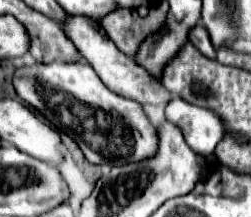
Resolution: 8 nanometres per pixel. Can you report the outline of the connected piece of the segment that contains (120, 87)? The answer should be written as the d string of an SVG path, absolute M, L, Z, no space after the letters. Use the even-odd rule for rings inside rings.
M69 17L69 21L65 21L63 29L65 29L65 33L69 33L69 39L77 45L83 59L87 59L89 65L93 65L99 79L113 93L117 93L117 95L121 95L125 99L133 99L133 101L137 101L141 105L167 105L173 99L173 95L161 85L161 81L157 77L151 77L141 65L135 63L135 59L121 53L113 45L113 41L109 41L107 33L101 29L101 25L97 21L91 21L87 17Z

